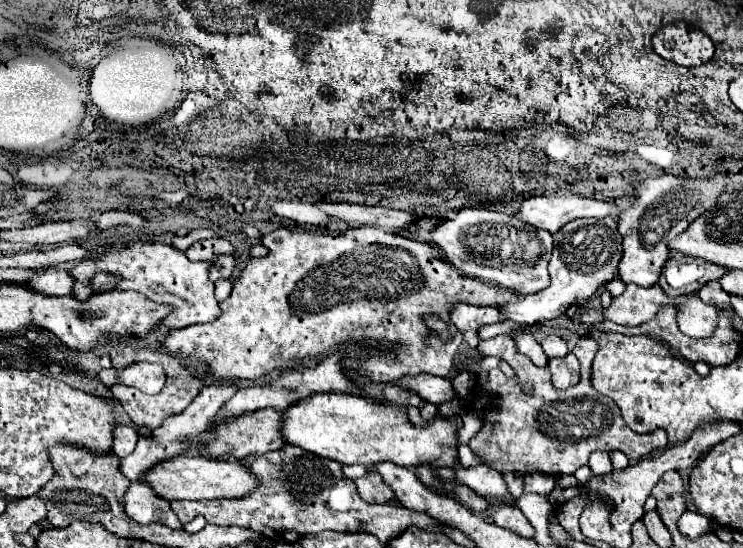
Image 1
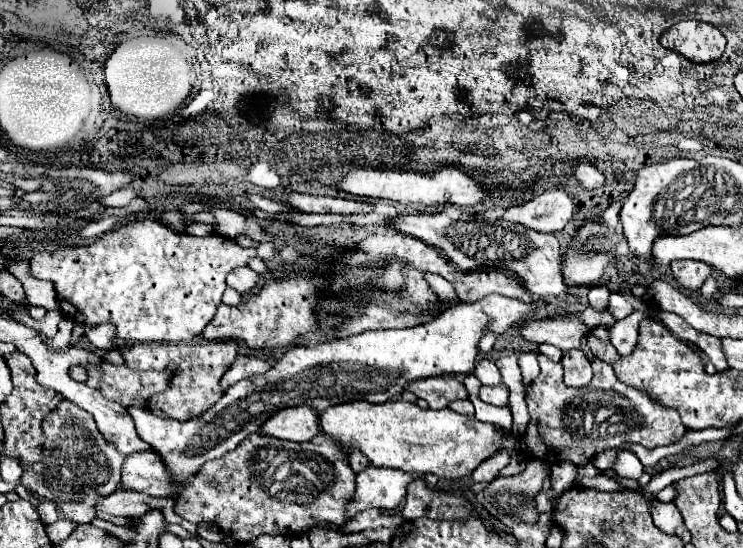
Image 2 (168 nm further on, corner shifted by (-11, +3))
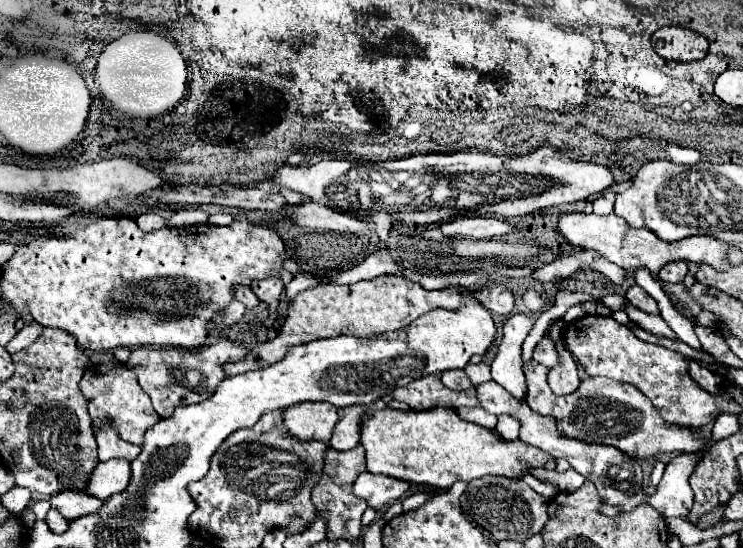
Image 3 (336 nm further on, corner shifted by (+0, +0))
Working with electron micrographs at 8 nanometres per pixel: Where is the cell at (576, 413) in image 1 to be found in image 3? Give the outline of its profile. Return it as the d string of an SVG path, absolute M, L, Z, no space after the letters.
M530 361L524 365L524 375L528 383L526 403L530 405L530 409L544 417L556 417L560 433L564 433L566 437L576 437L588 443L612 445L632 459L654 457L658 453L670 451L694 453L700 451L706 443L706 439L694 435L692 429L668 425L664 419L660 419L658 409L648 401L648 397L640 389L636 389L630 383L620 383L608 377L588 377L580 383L580 387L574 393L560 397L554 395L546 383L548 367Z

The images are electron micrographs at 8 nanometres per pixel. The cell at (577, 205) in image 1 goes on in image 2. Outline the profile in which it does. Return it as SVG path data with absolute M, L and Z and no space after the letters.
M549 190L533 198L533 202L511 206L503 212L503 220L521 224L537 232L561 232L579 206L563 190Z

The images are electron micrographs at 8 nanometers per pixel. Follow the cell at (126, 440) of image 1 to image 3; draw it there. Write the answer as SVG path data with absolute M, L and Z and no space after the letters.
M108 423L96 433L96 443L98 443L100 461L108 461L108 459L114 459L114 457L122 457L122 459L132 461L140 453L140 447L120 439L120 435Z

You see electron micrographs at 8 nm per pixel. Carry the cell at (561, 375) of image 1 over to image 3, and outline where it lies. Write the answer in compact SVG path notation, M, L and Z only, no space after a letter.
M564 343L556 345L556 351L560 351L560 361L556 363L556 367L550 369L550 373L548 373L548 385L550 385L550 389L556 395L574 393L578 389L578 385L580 385L576 359L572 357L572 353L568 353L568 349L564 347Z

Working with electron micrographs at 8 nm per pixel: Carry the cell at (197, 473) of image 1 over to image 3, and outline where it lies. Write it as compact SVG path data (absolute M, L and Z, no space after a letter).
M112 459L106 463L98 463L86 483L86 491L98 499L108 499L116 493L124 493L124 489L128 489L130 477L130 461Z

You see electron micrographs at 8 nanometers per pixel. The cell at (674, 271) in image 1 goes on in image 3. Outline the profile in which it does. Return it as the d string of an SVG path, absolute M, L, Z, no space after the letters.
M676 261L676 263L668 263L660 269L660 279L668 281L668 283L680 283L684 281L684 277L688 275L688 263L684 261Z

